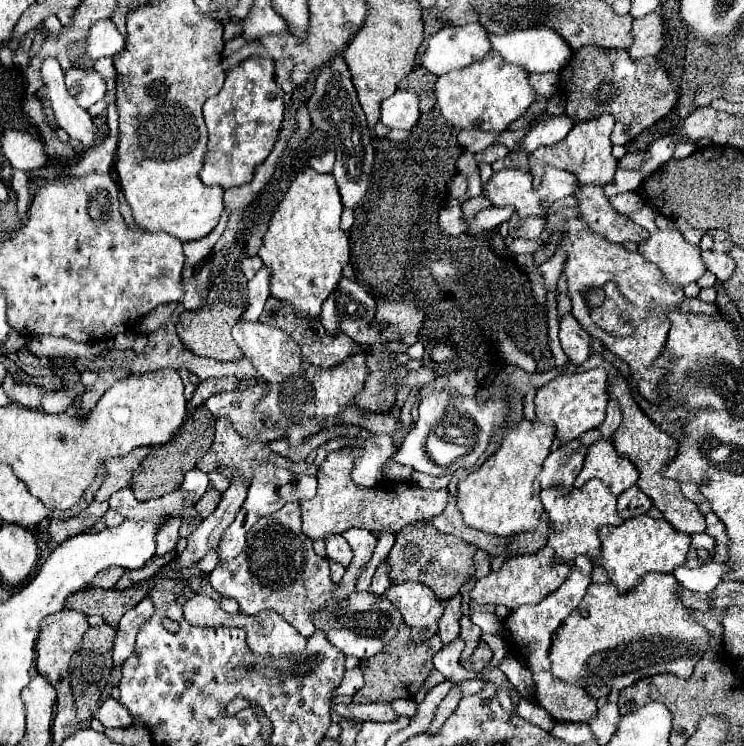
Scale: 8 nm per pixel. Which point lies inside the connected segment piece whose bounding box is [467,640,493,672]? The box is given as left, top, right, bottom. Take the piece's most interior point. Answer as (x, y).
(482, 655)

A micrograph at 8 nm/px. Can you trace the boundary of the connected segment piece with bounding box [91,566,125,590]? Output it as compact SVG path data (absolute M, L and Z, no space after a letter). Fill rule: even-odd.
M113 566L113 568L109 568L109 570L105 570L105 572L99 572L95 578L93 578L93 582L91 582L91 586L95 586L95 588L113 588L115 586L115 582L123 576L123 572L125 572L125 568L117 568L117 566Z

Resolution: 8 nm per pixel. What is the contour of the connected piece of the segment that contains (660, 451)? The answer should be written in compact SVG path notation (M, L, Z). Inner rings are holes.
M617 374L613 378L613 382L609 384L607 388L607 394L611 400L615 400L621 408L621 414L623 414L623 422L621 426L617 428L615 436L613 436L613 444L615 448L629 456L629 460L635 464L635 468L639 470L639 482L637 486L649 494L649 498L653 500L653 506L659 508L665 516L665 520L679 532L683 534L699 534L705 530L705 516L699 512L697 504L687 500L679 488L679 482L677 480L669 480L663 476L663 468L665 468L665 460L669 460L669 456L675 456L679 444L675 438L671 438L669 434L661 432L661 428L657 428L643 412L641 408L637 406L637 402L633 400L629 388L627 388L627 380Z

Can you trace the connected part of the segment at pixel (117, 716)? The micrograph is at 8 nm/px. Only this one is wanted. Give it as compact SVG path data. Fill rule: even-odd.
M107 698L99 710L97 710L97 716L95 716L105 728L127 728L133 724L133 718L129 714L129 710L119 704L115 698Z

